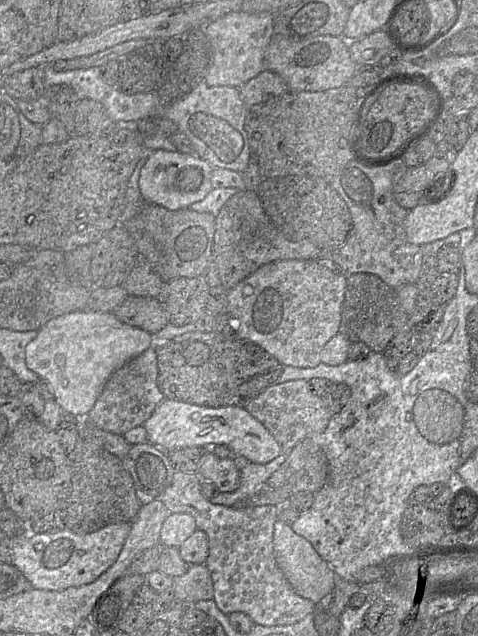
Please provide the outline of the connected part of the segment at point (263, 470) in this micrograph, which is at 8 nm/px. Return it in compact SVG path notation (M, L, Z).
M280 454L266 464L248 463L240 470L240 484L233 492L220 492L210 502L226 507L234 506L253 495L259 487L284 463L286 454Z

